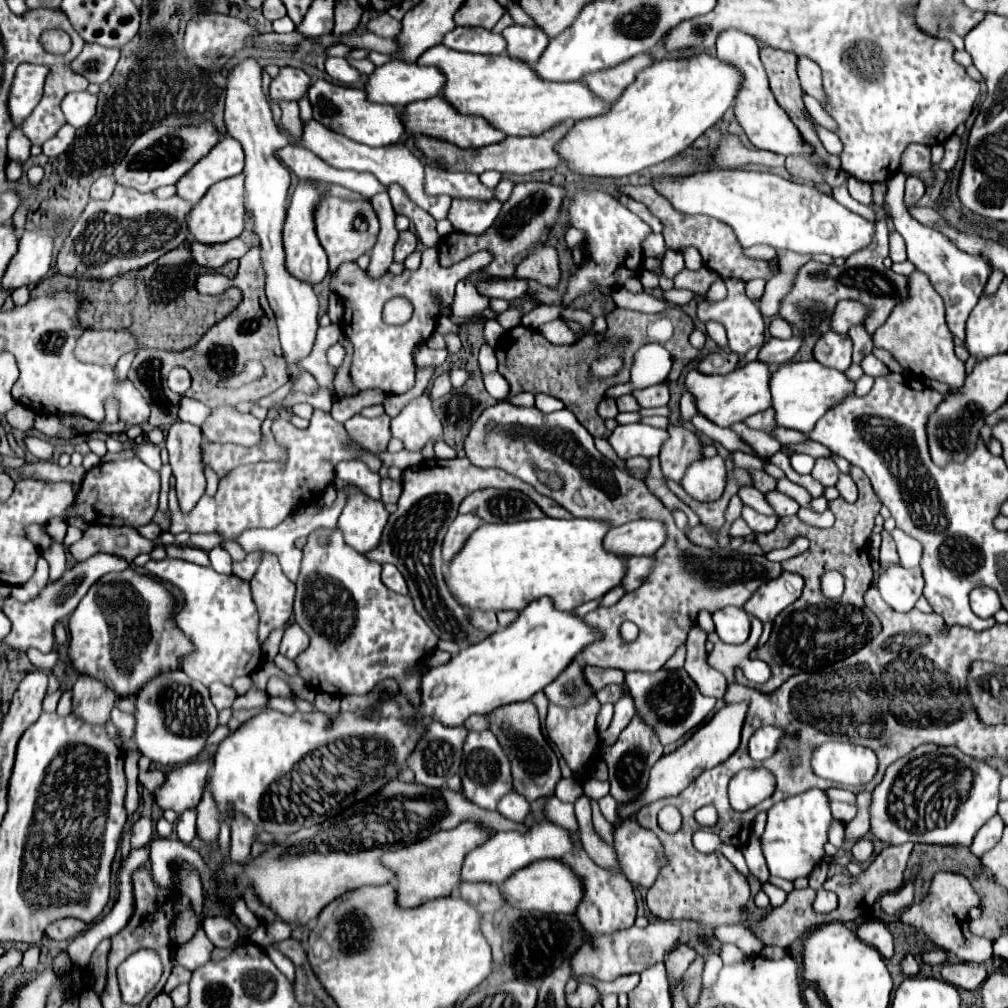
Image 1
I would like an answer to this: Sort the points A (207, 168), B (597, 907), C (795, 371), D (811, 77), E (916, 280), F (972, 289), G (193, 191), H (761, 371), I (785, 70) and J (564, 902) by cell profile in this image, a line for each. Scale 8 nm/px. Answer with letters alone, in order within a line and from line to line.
A G
B
C
D
E
F
H
I
J

